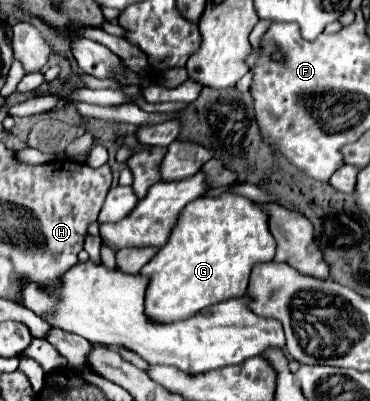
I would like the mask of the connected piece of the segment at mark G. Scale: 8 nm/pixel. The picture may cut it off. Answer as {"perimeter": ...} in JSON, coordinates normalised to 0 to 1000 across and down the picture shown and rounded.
{"perimeter":[[[635,479],[522,499],[495,519],[457,603],[381,668],[408,698],[392,743],[397,788],[419,803],[478,803],[603,748],[662,738],[684,663],[732,653],[743,613],[722,534],[684,499]]]}

